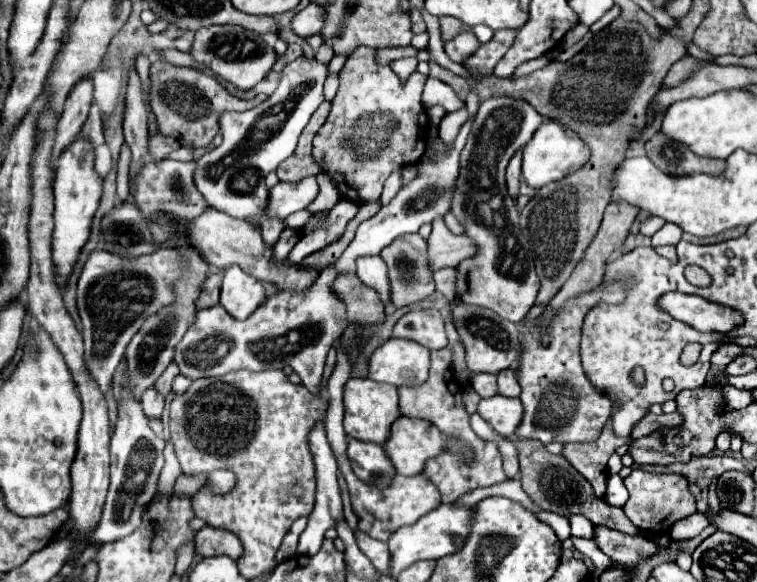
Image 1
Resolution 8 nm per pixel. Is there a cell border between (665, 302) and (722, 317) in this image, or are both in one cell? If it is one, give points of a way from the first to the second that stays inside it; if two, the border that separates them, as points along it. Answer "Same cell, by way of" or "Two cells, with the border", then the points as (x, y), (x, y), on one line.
Same cell, by way of (693, 314)

